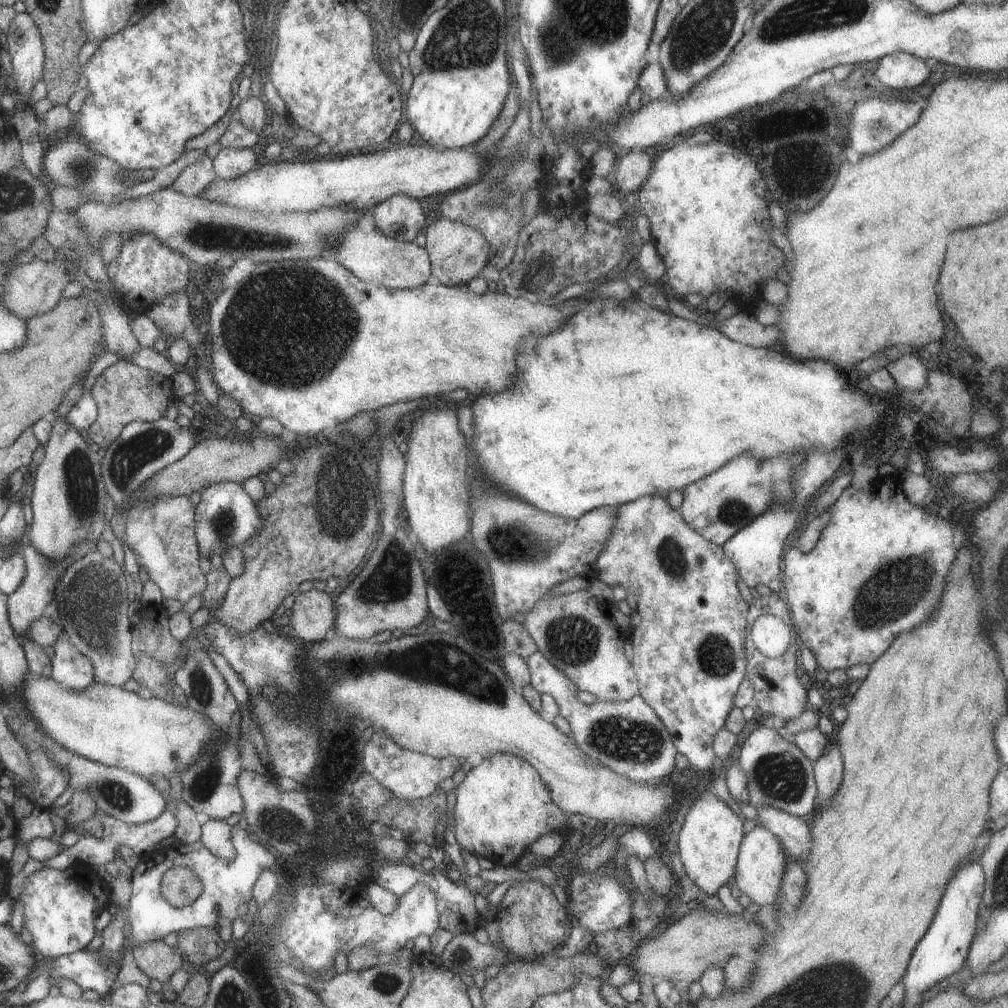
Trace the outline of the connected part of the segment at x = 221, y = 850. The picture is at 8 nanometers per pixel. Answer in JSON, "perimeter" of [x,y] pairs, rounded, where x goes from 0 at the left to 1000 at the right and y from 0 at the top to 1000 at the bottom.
{"perimeter":[[[206,813],[198,819],[198,834],[209,847],[228,854],[234,848],[232,837],[228,832],[228,824],[229,821],[223,813]]]}

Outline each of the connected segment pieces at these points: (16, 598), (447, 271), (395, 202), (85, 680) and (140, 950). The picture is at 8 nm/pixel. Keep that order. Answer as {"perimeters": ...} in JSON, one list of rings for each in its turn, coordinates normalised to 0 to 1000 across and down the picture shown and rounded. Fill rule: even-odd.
{"perimeters":[[[[27,536],[21,540],[21,550],[26,558],[26,571],[23,572],[18,584],[7,590],[7,609],[8,616],[16,631],[26,631],[29,620],[37,615],[43,609],[43,603],[51,597],[54,591],[54,577],[62,569],[63,563],[70,560],[72,556],[80,554],[86,547],[93,546],[94,539],[86,537],[75,541],[70,551],[63,559],[50,559],[45,556],[39,548],[33,544],[33,541]]],[[[435,215],[422,227],[423,243],[421,247],[427,256],[427,269],[437,283],[455,285],[475,274],[484,260],[484,240],[463,223]]],[[[390,193],[366,209],[378,232],[399,241],[410,241],[422,220],[419,201],[402,193]]],[[[63,632],[53,639],[55,645],[50,653],[51,673],[63,683],[78,686],[89,682],[93,677],[90,656],[76,647]]],[[[161,933],[146,934],[130,940],[136,958],[147,968],[160,976],[167,974],[168,969],[180,960],[182,948],[179,940],[164,938]]]]}

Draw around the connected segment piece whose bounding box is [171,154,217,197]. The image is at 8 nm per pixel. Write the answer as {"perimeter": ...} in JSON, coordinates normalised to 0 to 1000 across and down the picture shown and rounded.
{"perimeter":[[[203,153],[191,163],[188,163],[170,183],[170,187],[187,195],[197,195],[202,187],[215,177],[210,159]]]}

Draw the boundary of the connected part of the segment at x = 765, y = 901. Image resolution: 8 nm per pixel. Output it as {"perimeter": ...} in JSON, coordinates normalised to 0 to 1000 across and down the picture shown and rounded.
{"perimeter":[[[749,819],[736,829],[727,868],[728,879],[733,882],[733,885],[742,889],[744,895],[749,895],[754,901],[763,897],[769,900],[773,896],[774,875],[781,854],[782,850],[772,831],[759,820]]]}

